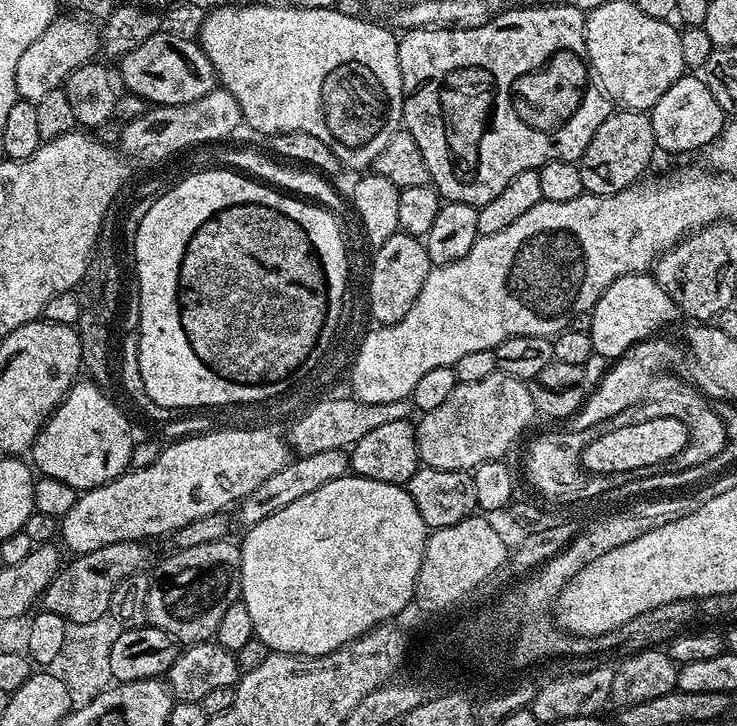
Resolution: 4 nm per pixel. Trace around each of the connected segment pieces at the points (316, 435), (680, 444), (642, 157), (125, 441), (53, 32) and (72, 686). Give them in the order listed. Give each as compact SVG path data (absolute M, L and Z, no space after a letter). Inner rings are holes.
M336 396L333 400L320 398L309 407L313 408L293 426L292 433L287 433L286 439L293 453L309 456L310 454L322 454L322 450L338 450L339 448L348 450L358 442L358 438L370 434L370 430L374 430L377 426L382 426L386 422L409 419L410 404L408 400L362 402L345 396Z
M653 418L650 422L623 427L622 430L611 431L595 439L581 454L580 463L585 471L596 472L598 475L614 471L640 471L644 466L654 466L674 458L688 443L688 430L678 418Z
M616 110L594 130L590 146L578 161L582 174L582 186L589 196L609 196L633 187L640 176L652 164L652 155L658 149L654 138L651 115L644 110Z
M81 379L73 384L56 409L52 411L48 421L40 428L36 440L30 449L31 463L43 475L50 478L58 478L58 482L66 482L66 486L74 486L77 490L97 488L111 480L117 480L129 471L132 463L132 446L134 435L128 429L128 420L120 413L120 408L99 388L90 381Z
M60 14L50 22L50 26L46 26L46 30L42 30L40 37L30 42L16 71L16 95L19 99L33 102L42 99L50 94L50 90L61 87L64 79L78 70L78 66L89 63L95 57L92 55L97 55L98 32L95 27L88 28L87 23L87 19L76 14Z
M111 613L102 615L92 622L72 623L66 628L65 642L61 653L48 665L48 671L60 682L65 683L75 707L88 705L98 694L113 685L110 672L110 650L123 632L121 624Z

